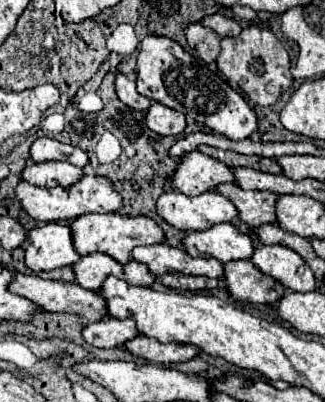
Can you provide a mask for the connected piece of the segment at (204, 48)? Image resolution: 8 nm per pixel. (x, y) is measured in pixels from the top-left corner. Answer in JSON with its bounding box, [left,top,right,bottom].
[185,22,221,62]

